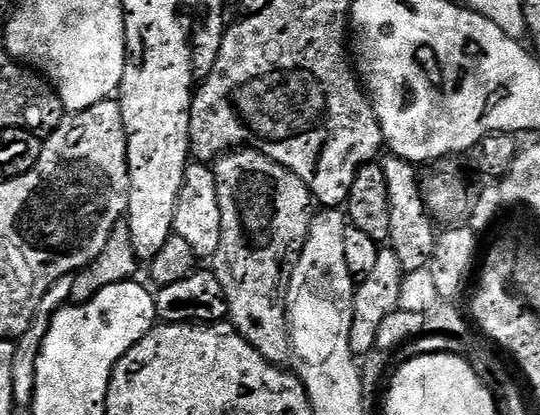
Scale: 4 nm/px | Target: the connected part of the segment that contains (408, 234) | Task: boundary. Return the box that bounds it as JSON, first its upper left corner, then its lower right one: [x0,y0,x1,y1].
[380,155,439,273]

